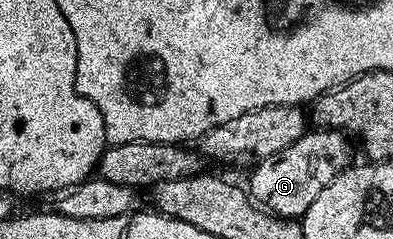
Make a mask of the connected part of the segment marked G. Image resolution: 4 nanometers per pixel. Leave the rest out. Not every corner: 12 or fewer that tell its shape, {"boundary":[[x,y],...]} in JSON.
{"boundary":[[308,130],[253,165],[251,200],[301,218],[351,167],[351,137]]}

